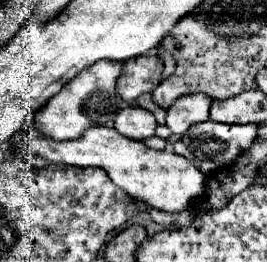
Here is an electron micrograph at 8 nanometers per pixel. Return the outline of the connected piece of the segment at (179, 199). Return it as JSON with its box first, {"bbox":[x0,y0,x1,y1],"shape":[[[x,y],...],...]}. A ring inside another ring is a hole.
{"bbox":[17,123,205,213],"shape":[[[29,123],[29,129],[17,147],[31,155],[45,157],[51,163],[65,163],[75,167],[101,167],[107,171],[109,179],[129,197],[133,197],[135,201],[143,201],[149,207],[165,213],[193,209],[195,199],[205,195],[205,173],[197,165],[193,165],[191,161],[187,161],[177,153],[149,149],[143,141],[123,137],[115,129],[91,127],[79,139],[59,143],[39,135]]]}

